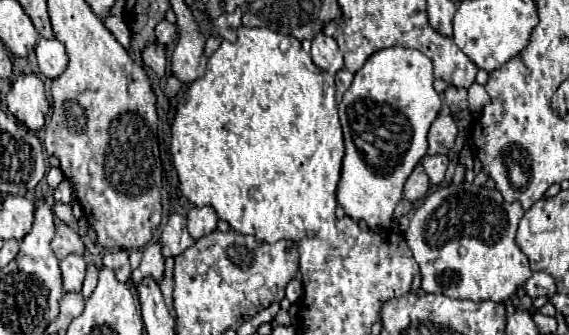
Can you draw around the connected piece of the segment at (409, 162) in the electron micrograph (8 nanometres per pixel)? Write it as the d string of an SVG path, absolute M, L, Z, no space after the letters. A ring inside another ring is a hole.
M392 46L366 60L338 104L346 152L336 200L346 216L364 220L370 230L390 228L404 182L428 150L426 134L440 111L434 81L428 56L414 48Z

